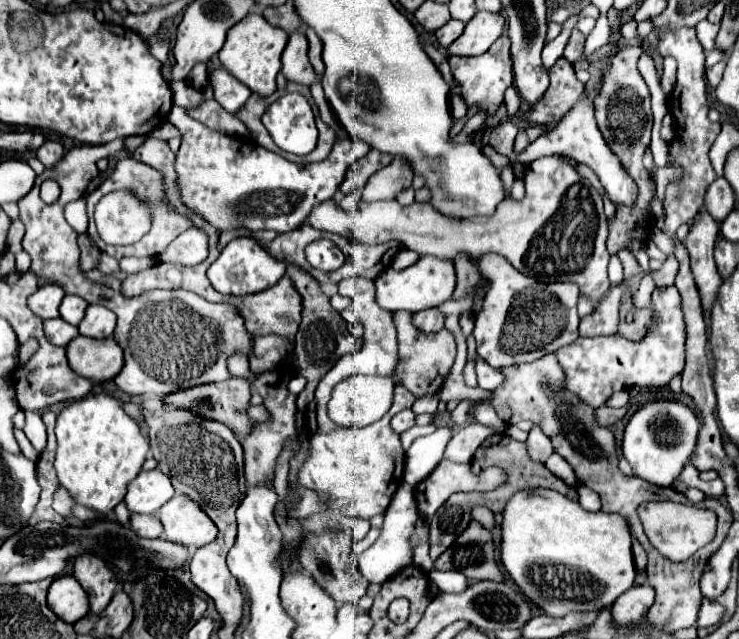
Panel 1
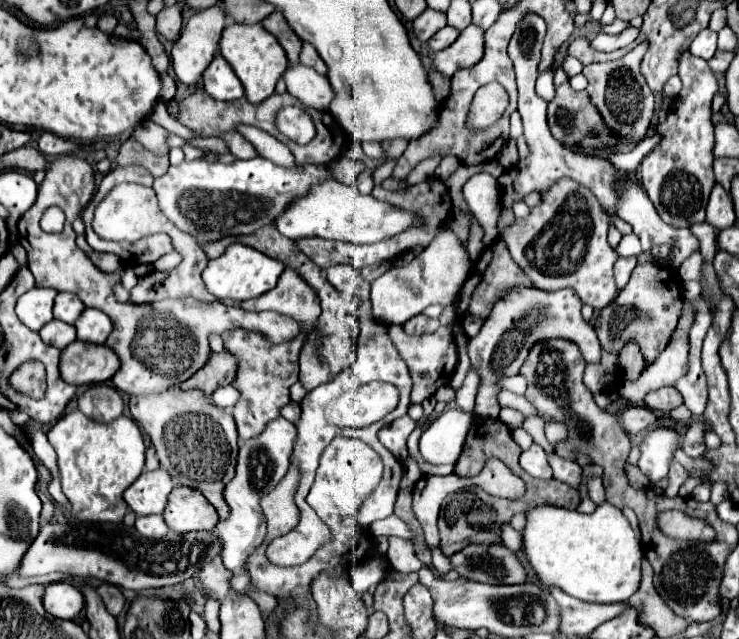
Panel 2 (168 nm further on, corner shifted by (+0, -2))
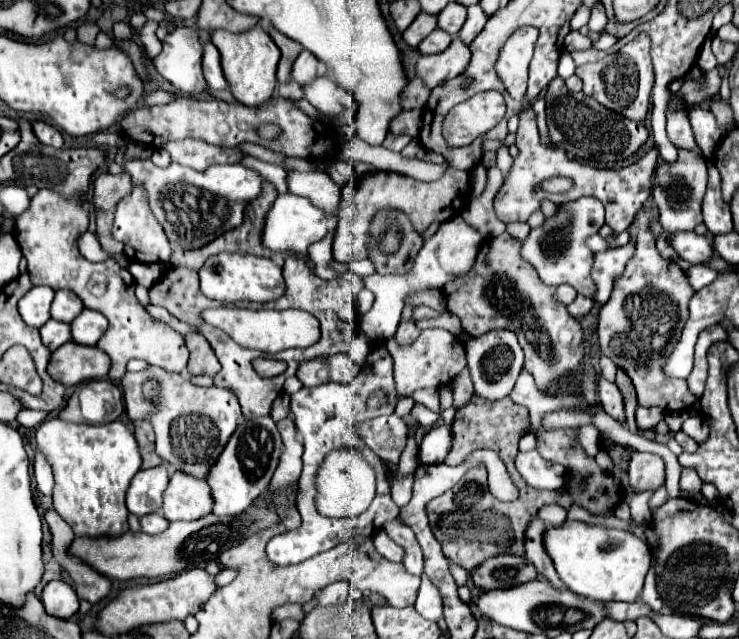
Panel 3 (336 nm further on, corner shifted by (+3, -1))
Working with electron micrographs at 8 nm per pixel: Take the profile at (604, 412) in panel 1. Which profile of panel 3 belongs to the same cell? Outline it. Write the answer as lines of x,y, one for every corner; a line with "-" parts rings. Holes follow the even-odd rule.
637,408
637,426
641,430
649,430
649,428
655,428
657,422
663,420
663,410
661,408

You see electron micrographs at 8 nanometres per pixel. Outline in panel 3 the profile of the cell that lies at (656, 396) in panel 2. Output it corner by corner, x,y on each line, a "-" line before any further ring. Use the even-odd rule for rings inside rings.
657,208
639,210
629,226
629,236
635,240
635,254
613,284
609,302
599,312
601,352
631,378
639,406
659,406
673,412
689,410
693,406
693,394
689,394
687,382
665,376
661,364
665,364
665,358
677,346
677,338
681,338
685,318
689,318
689,298
693,298
695,290
677,262
665,262
659,256
653,234
645,230
649,218
659,218

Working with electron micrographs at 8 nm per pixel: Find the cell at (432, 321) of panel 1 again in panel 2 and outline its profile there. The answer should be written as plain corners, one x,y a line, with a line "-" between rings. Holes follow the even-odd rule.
416,315
408,323
404,323
404,331
408,335
424,335
424,333
434,333
440,327
438,319
428,319
426,315

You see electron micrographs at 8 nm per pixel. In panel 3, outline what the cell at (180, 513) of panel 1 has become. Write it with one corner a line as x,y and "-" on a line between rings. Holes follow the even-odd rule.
179,470
173,472
163,494
163,516
169,522
197,520
209,514
211,508
211,490
203,478
193,478
189,474
181,474

